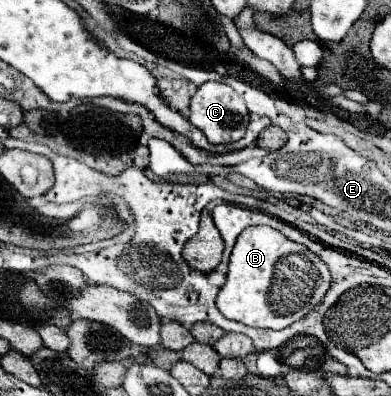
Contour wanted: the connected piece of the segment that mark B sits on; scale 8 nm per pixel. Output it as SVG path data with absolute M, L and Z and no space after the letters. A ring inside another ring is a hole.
M246 227L246 231L238 235L236 245L232 249L228 277L218 293L216 307L226 319L234 319L250 327L284 329L306 317L312 307L318 307L322 303L326 291L330 289L330 281L332 275L326 263L316 253L310 255L310 249L306 249L304 245L290 241L286 235L272 227ZM286 255L306 255L306 259L314 263L314 295L310 295L310 307L306 307L306 311L298 311L298 315L278 315L278 311L274 311L274 299L270 299L270 287L274 287L274 271L278 271L278 263L282 263Z

